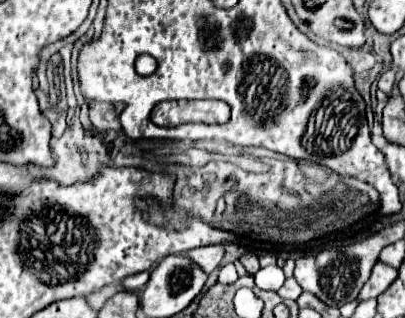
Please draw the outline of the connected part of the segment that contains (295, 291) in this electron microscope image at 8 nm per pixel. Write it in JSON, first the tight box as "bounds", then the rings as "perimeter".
{"bounds":[277,279,301,299],"perimeter":[[[287,279],[277,293],[279,293],[281,299],[297,299],[301,295],[301,287],[295,279]]]}

